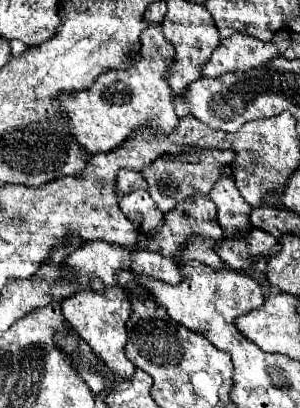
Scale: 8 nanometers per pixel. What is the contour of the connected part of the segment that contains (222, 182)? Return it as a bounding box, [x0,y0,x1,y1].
[209,177,251,237]

